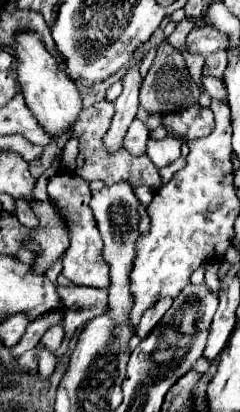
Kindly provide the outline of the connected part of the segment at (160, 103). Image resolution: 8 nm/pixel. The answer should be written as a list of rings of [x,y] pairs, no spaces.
[[[162,42],[156,52],[158,54],[156,54],[152,68],[140,90],[140,104],[146,110],[150,110],[154,116],[162,116],[166,112],[176,112],[176,110],[182,110],[184,106],[196,104],[198,96],[200,96],[200,88],[188,72],[182,72],[182,70],[186,70],[186,64],[184,64],[184,60],[180,60],[182,58],[180,52],[176,48],[172,48],[170,42]]]

